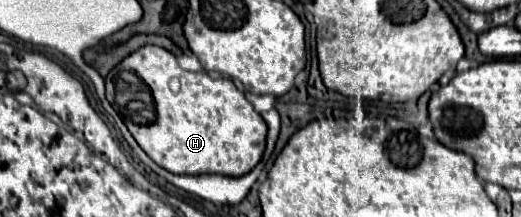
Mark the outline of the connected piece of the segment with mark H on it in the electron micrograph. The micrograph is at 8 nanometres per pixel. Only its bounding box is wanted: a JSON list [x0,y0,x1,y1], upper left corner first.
[106,45,268,177]

